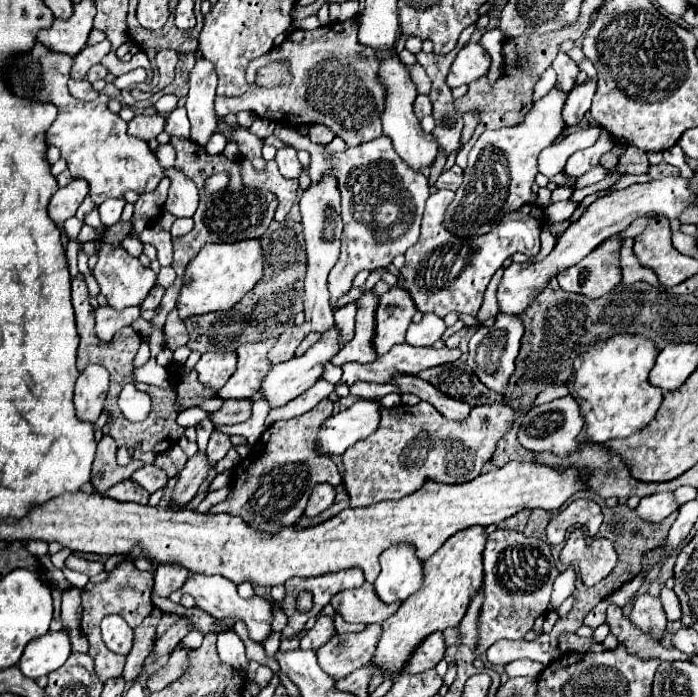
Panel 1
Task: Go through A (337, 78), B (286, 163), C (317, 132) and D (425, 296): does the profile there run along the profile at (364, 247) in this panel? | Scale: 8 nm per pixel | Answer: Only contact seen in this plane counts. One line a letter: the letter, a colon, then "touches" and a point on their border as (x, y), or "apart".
A: touches (365, 142)
B: touches (292, 146)
C: touches (314, 142)
D: touches (420, 226)

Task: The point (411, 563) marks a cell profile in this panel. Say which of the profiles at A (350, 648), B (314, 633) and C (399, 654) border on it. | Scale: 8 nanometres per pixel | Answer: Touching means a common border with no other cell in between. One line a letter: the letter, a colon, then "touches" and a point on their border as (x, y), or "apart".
A: apart
B: apart
C: touches (420, 587)

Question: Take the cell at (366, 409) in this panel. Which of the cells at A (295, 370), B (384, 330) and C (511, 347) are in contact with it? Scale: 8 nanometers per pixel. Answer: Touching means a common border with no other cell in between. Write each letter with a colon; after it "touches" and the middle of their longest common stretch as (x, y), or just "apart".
A: apart
B: apart
C: apart

